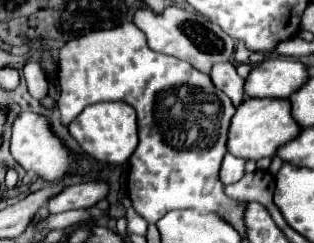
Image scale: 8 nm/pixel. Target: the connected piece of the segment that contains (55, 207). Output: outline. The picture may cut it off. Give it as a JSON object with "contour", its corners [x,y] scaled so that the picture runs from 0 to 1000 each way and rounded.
{"contour":[[[258,749],[232,765],[207,765],[188,798],[162,807],[150,823],[156,881],[188,881],[207,864],[245,864],[245,856],[290,856],[322,815],[341,807],[347,765],[334,749]]]}

